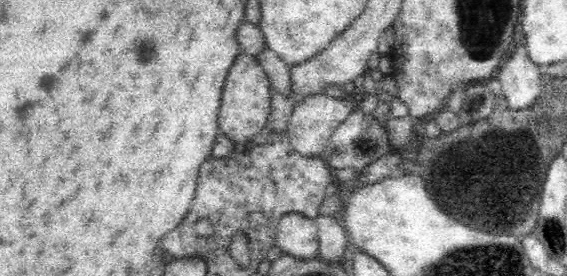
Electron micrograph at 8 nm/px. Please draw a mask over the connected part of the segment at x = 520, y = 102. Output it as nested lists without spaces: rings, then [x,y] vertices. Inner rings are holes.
[[[522,46],[512,48],[506,59],[500,64],[500,72],[498,76],[500,85],[502,86],[502,96],[509,110],[525,110],[531,108],[541,92],[541,85],[545,79],[539,74],[538,67],[532,64],[524,53]]]

